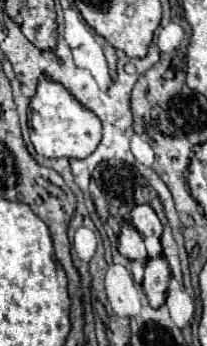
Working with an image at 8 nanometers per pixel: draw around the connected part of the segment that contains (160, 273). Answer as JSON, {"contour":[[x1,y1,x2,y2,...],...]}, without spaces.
{"contour":[[159,256,155,260,149,258,145,262,145,278,143,278,141,286,149,298,151,308,159,308,165,302,167,290,169,290,169,280,171,280,171,268,163,256]]}

